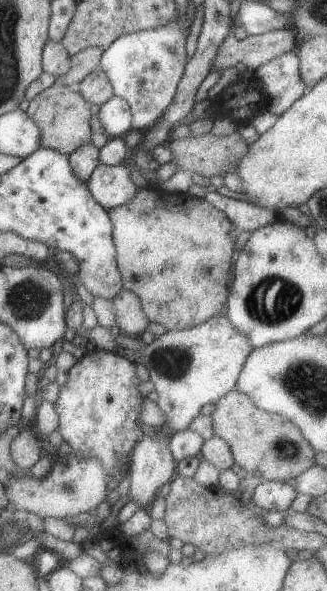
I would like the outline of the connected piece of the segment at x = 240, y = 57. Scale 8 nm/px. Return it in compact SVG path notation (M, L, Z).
M231 29L218 47L212 69L223 72L228 67L247 67L255 70L271 59L294 50L297 42L297 36L291 29L268 30L242 40L236 40Z

